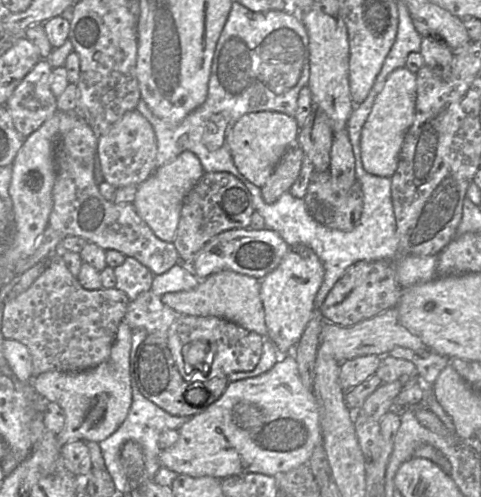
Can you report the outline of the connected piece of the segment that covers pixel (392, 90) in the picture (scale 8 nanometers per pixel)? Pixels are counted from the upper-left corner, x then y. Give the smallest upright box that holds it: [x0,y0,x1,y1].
[361,66,416,178]

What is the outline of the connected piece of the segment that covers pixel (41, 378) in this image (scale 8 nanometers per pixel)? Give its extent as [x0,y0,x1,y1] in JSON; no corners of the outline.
[32,321,132,447]

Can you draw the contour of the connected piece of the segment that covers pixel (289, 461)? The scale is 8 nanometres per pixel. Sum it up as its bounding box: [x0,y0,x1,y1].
[159,354,322,479]

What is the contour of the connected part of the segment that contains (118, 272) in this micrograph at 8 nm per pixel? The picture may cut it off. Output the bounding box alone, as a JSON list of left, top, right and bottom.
[113,256,154,301]

